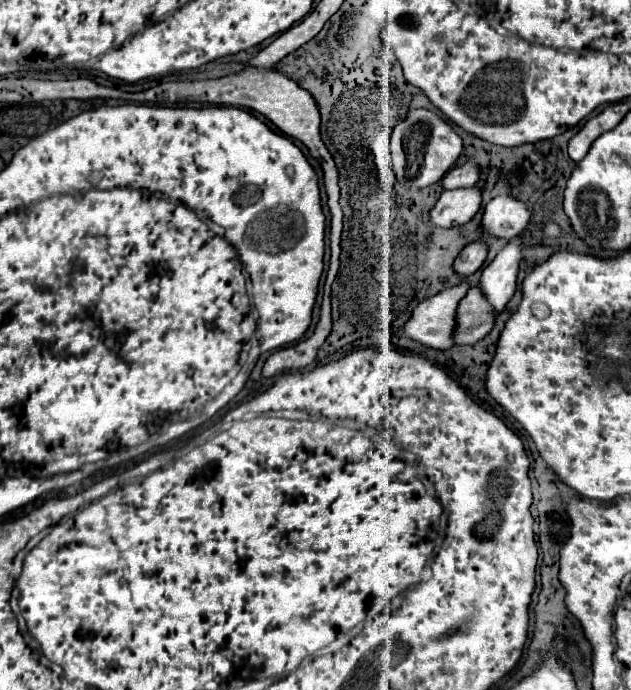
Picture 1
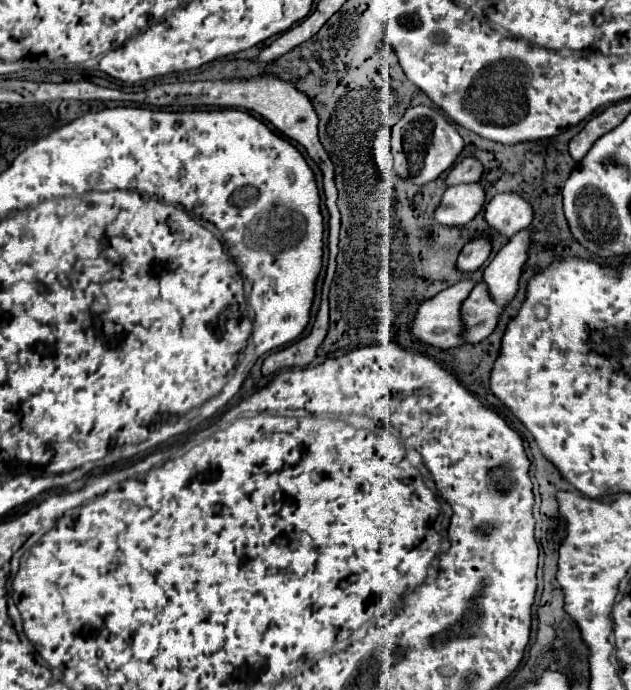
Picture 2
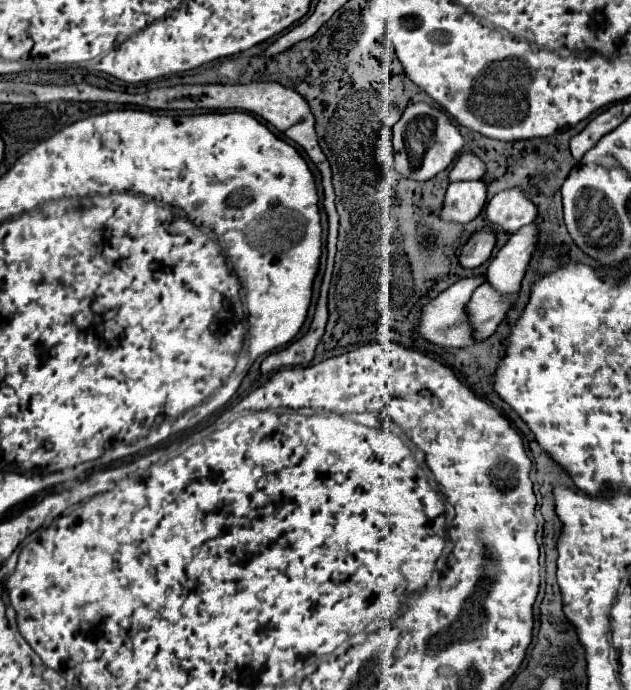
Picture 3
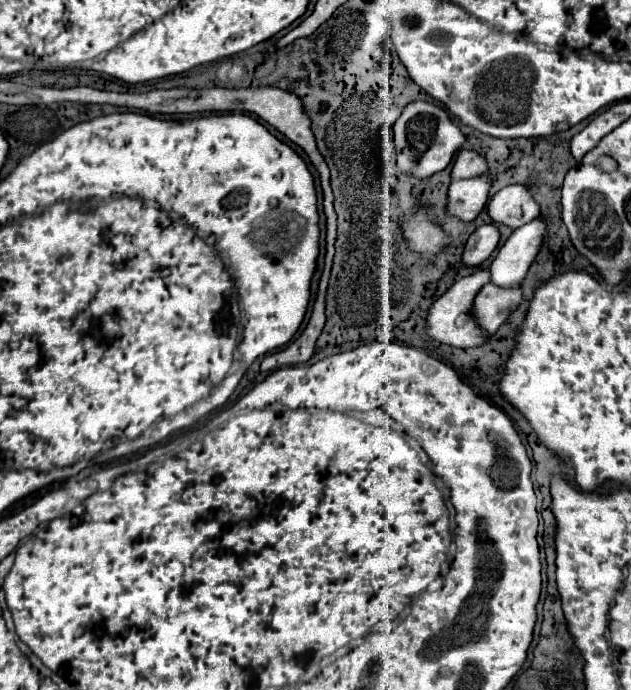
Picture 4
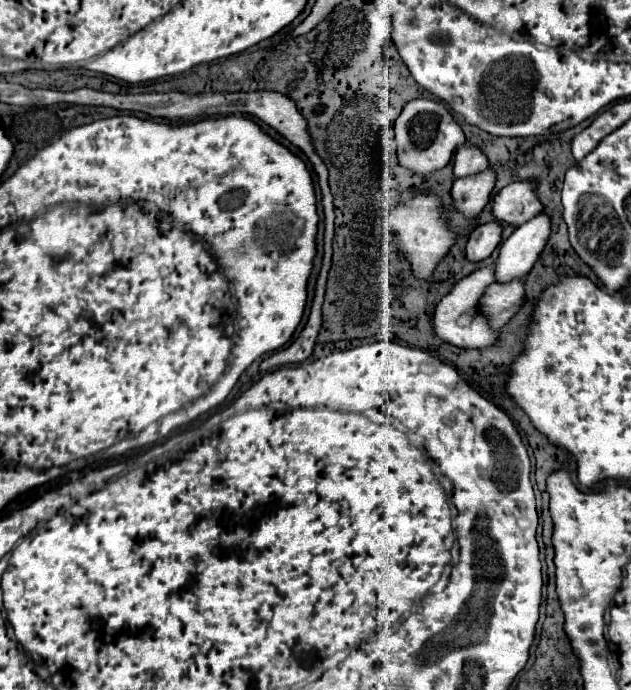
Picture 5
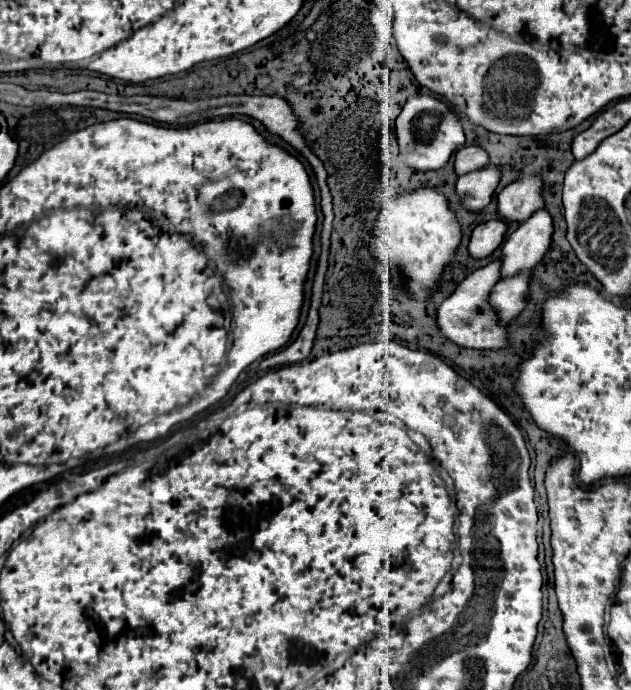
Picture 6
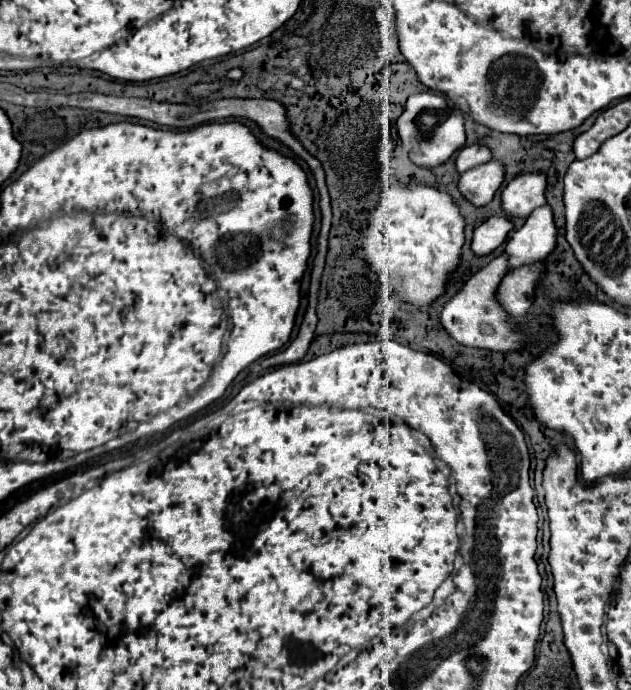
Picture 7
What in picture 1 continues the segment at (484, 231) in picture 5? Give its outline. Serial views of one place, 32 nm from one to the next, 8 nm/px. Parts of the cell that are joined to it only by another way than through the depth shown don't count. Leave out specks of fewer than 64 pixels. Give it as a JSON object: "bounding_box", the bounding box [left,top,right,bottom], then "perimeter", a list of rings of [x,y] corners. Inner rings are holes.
{"bounding_box":[454,242,488,276],"perimeter":[[[472,242],[468,246],[464,246],[464,250],[458,254],[456,262],[454,262],[454,270],[460,276],[468,276],[474,274],[486,260],[488,254],[488,246],[482,242]]]}

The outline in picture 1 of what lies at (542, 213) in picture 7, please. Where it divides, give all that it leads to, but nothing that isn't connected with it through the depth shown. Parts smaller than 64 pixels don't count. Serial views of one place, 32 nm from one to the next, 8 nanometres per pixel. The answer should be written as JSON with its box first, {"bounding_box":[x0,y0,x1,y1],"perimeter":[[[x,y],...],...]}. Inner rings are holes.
{"bounding_box":[480,234,522,312],"perimeter":[[[518,234],[496,254],[496,258],[482,272],[480,286],[488,296],[488,302],[494,304],[496,312],[500,312],[516,292],[520,262],[522,262],[522,238]]]}

